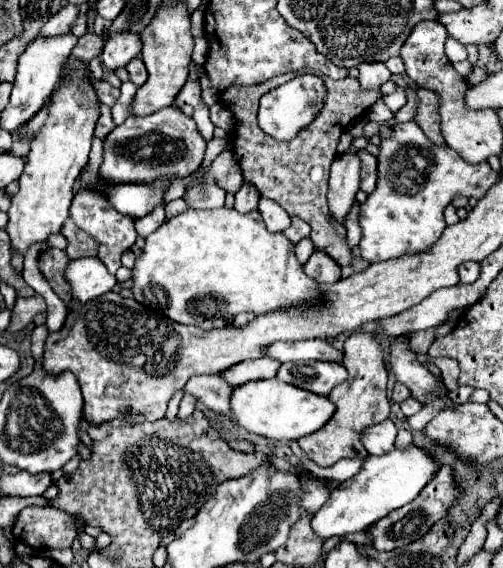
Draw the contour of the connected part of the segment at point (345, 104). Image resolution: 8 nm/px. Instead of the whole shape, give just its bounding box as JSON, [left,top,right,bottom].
[219,72,381,266]

